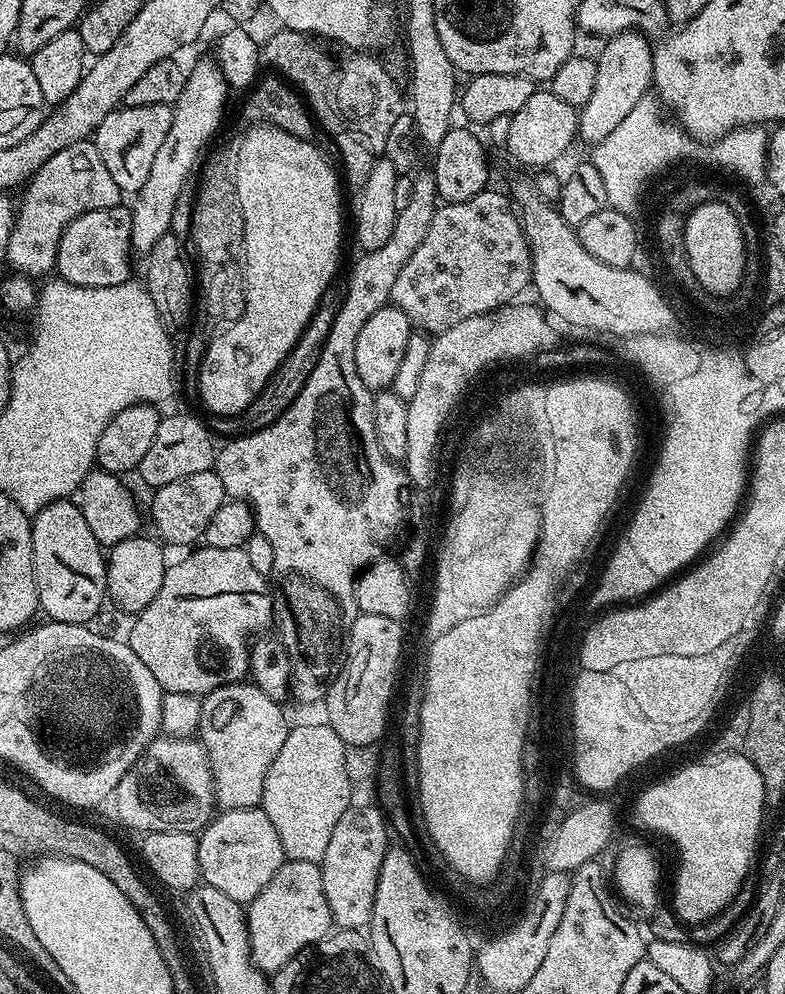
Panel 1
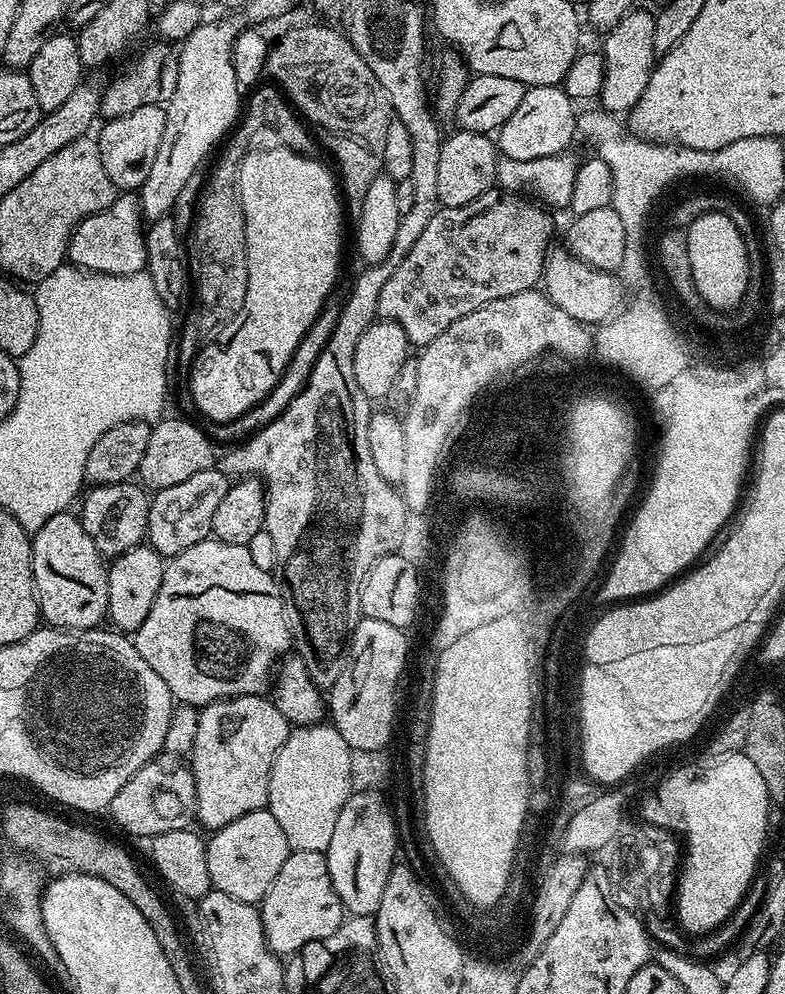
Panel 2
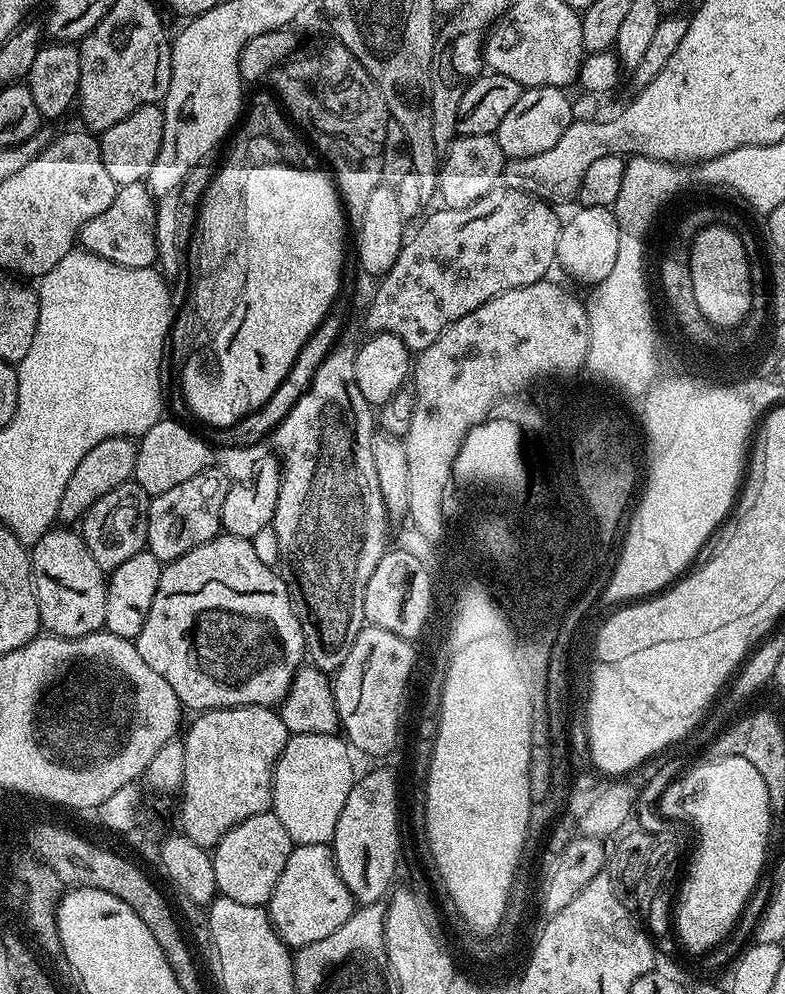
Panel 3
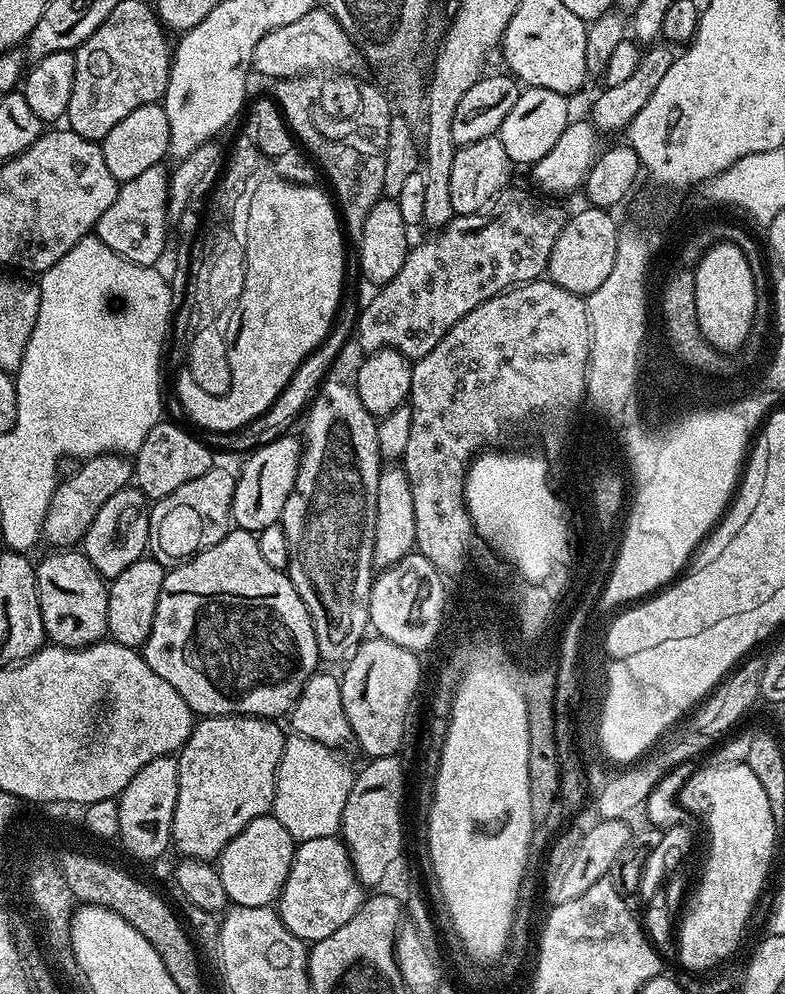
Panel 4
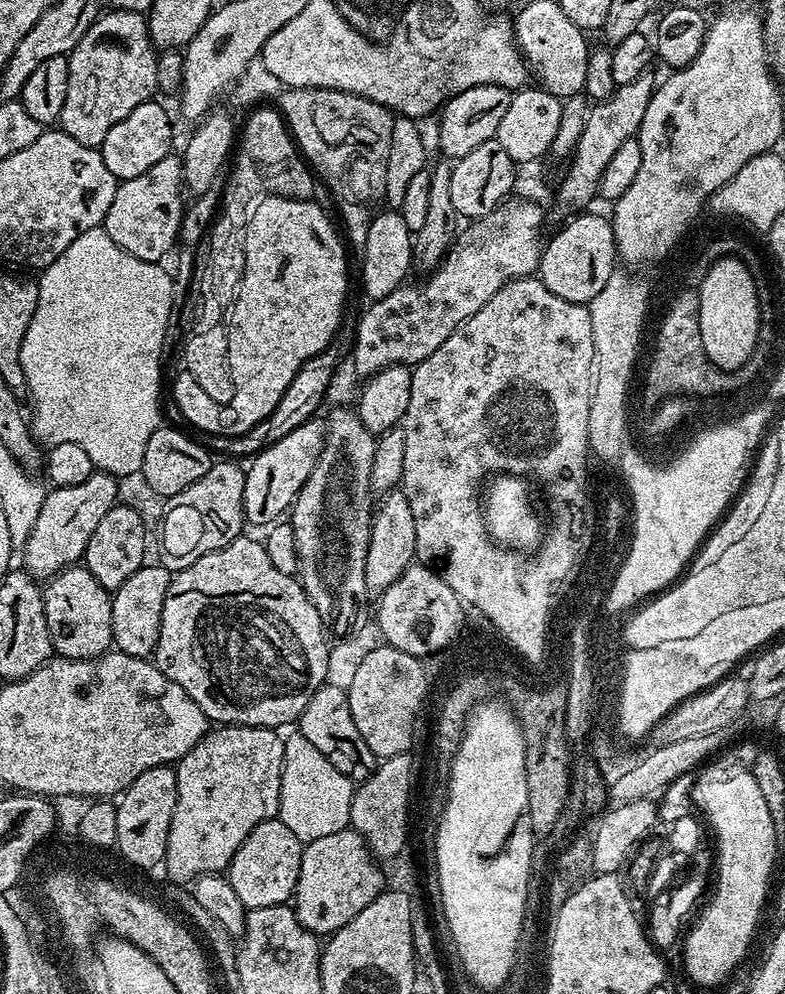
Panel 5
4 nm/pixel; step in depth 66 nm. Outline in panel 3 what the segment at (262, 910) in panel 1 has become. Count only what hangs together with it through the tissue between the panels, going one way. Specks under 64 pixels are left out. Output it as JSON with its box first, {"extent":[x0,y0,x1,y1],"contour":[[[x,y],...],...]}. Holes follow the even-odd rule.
{"extent":[266,844,354,949],"contour":[[[297,844],[290,858],[286,858],[286,870],[274,886],[274,894],[269,898],[266,911],[272,920],[272,927],[283,938],[289,949],[305,948],[326,934],[334,934],[342,922],[346,922],[354,911],[354,901],[346,882],[336,869],[333,851],[326,844]]]}

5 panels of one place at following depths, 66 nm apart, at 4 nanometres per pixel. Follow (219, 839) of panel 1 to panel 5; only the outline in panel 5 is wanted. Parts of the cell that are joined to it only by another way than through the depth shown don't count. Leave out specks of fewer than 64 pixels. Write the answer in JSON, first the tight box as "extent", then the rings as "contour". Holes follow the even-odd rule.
{"extent":[226,818,303,909],"contour":[[[279,818],[264,820],[254,826],[246,842],[238,846],[226,869],[230,886],[234,886],[234,894],[242,898],[245,909],[288,904],[296,890],[303,853],[300,839],[292,833],[290,826],[286,826]]]}

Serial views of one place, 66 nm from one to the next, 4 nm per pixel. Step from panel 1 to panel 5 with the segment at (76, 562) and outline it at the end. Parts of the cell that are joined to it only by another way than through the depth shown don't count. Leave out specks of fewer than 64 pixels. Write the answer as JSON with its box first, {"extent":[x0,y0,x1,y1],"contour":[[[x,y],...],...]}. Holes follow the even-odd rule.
{"extent":[42,566,113,660],"contour":[[[73,566],[70,568],[64,568],[61,572],[51,577],[43,585],[42,595],[44,597],[44,613],[46,614],[46,626],[50,630],[50,638],[52,639],[52,651],[57,657],[65,660],[93,660],[95,656],[103,656],[105,652],[109,651],[113,647],[112,643],[112,596],[109,589],[101,586],[98,582],[98,578],[94,578],[94,574],[90,574],[90,570],[83,566]]]}

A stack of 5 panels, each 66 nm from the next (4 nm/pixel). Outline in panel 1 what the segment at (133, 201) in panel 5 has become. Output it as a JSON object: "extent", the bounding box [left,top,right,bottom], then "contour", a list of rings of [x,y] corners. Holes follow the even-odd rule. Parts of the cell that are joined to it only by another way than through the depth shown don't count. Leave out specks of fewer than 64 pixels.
{"extent":[55,207,132,288],"contour":[[[127,207],[103,208],[93,212],[83,212],[66,226],[58,242],[56,250],[55,275],[65,280],[67,284],[83,288],[109,288],[125,283],[129,279],[128,267],[132,264],[132,213]]]}

